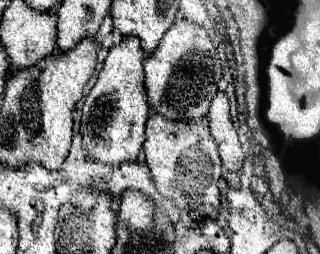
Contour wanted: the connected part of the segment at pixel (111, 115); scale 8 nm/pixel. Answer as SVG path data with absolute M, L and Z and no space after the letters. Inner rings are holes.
M127 35L117 45L113 45L105 57L103 69L99 71L97 83L85 97L81 135L83 147L97 161L109 165L119 165L123 161L133 161L141 155L145 141L145 121L149 117L149 103L145 93L145 71L143 71L145 51L139 37Z

